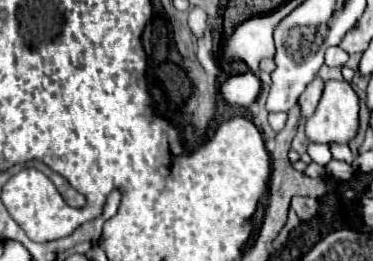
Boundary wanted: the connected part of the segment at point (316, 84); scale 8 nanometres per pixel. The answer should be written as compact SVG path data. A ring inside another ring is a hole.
M317 76L317 78L305 88L305 92L301 94L299 104L301 104L301 112L303 112L305 118L309 118L309 116L315 112L317 102L321 100L321 90L323 90L323 88L325 88L325 80L323 80L321 76Z

